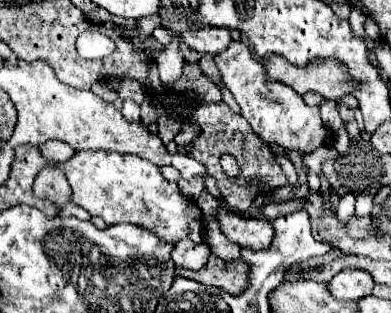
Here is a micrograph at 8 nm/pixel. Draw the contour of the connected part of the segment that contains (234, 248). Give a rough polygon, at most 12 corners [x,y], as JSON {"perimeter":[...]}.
{"perimeter":[[204,218],[204,240],[224,262],[240,258],[240,246],[230,242],[210,218]]}

